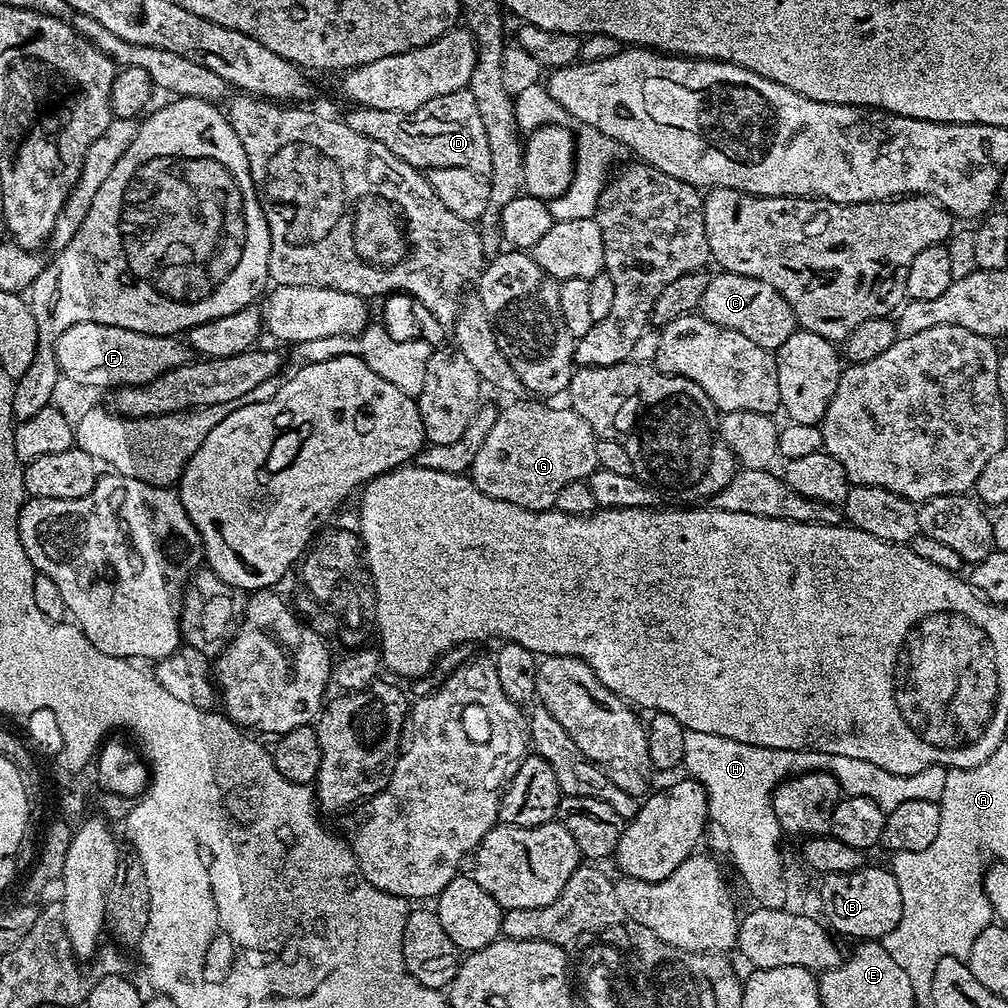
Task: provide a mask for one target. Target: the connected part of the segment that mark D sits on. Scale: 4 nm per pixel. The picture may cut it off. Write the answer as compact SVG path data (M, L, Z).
M467 88L430 98L430 102L418 106L418 110L413 112L374 110L359 106L351 110L353 112L346 116L350 130L366 134L366 138L374 138L374 142L382 142L386 150L390 150L410 166L421 170L458 166L462 170L474 170L483 176L487 176L490 170L486 126L482 126L474 94Z

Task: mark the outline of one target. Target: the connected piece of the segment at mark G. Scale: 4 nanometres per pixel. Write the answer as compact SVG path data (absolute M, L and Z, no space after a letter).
M520 400L499 409L494 427L478 450L470 469L470 478L495 500L514 502L526 510L547 512L555 509L556 495L562 486L575 480L587 480L598 466L597 436L571 406L547 408L532 400Z

